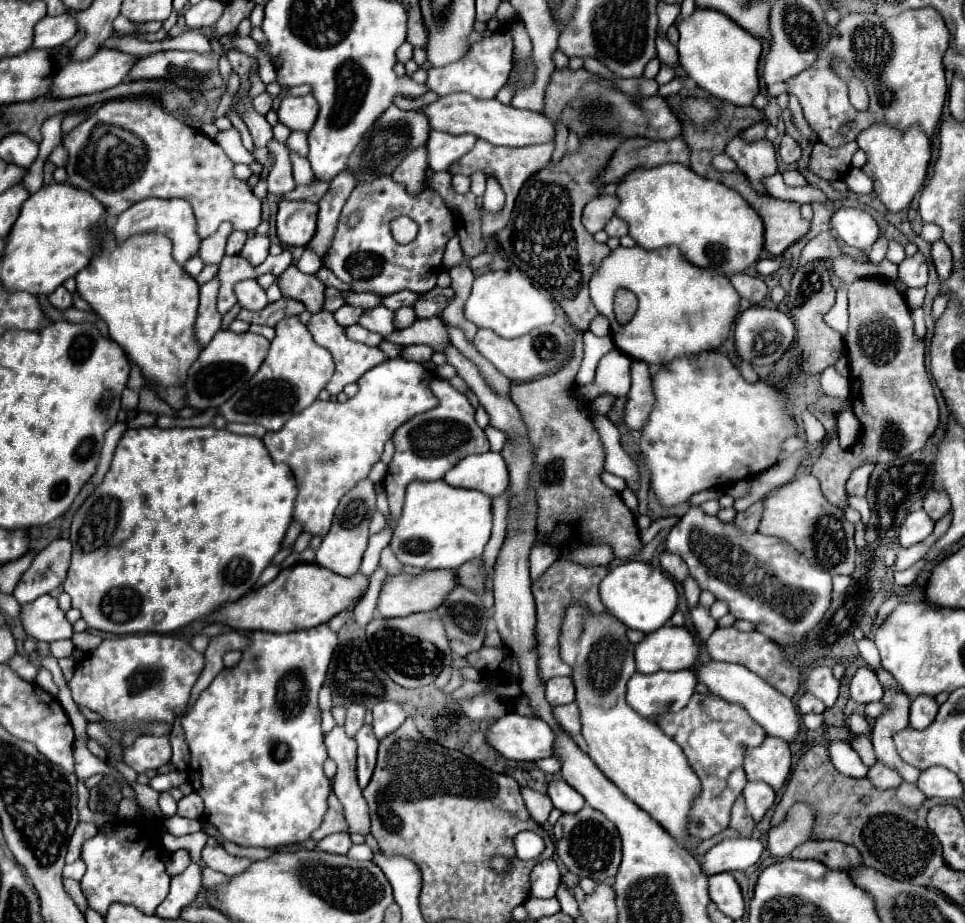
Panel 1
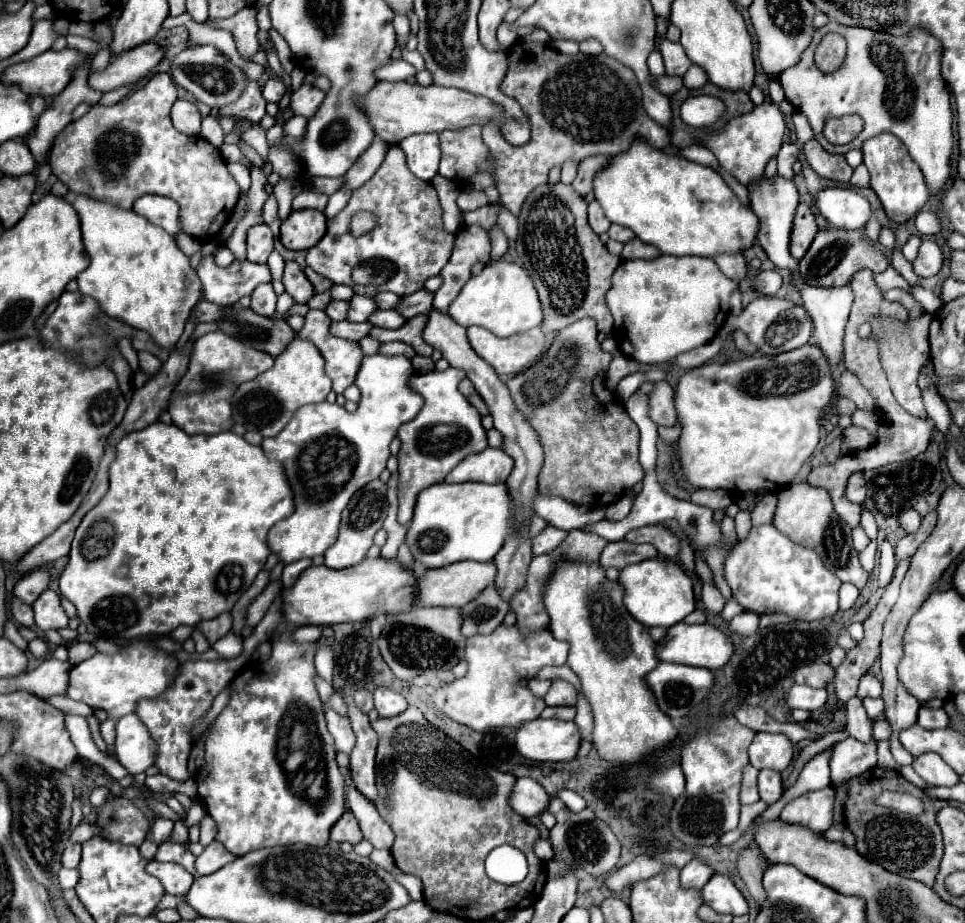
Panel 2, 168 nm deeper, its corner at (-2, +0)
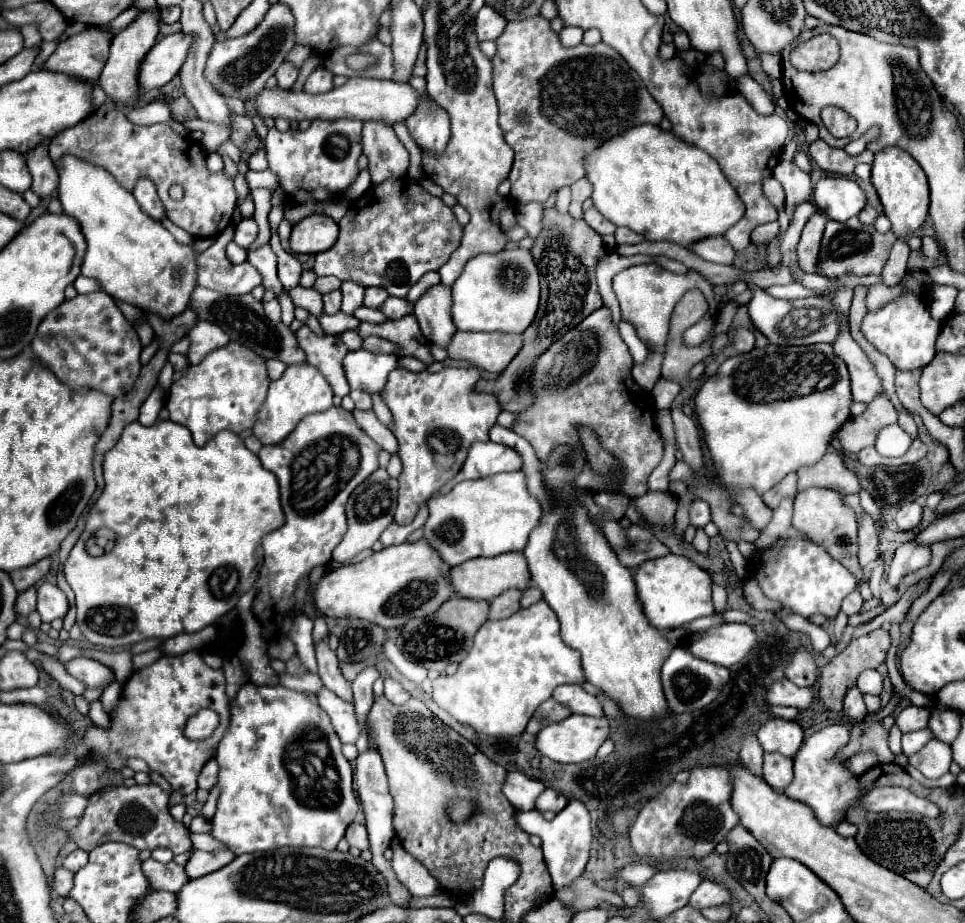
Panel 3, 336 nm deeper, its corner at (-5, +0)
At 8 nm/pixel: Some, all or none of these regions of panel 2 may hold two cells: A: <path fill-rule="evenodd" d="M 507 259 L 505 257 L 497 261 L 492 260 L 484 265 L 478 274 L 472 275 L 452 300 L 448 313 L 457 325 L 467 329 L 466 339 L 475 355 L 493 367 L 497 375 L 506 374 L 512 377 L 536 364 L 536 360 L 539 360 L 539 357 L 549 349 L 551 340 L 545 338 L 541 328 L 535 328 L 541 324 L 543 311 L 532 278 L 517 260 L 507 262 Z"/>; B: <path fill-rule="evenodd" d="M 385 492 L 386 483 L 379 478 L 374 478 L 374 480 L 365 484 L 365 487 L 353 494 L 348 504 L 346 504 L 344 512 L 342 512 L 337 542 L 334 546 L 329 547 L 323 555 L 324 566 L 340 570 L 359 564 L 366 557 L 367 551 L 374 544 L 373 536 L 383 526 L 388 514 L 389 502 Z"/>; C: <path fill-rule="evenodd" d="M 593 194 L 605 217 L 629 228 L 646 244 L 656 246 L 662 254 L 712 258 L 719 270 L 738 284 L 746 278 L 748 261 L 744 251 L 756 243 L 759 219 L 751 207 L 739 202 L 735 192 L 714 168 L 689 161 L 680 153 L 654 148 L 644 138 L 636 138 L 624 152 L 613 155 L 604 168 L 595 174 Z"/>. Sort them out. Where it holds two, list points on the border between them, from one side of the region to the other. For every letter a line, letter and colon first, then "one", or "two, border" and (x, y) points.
A: two, border (465, 328), (471, 325), (478, 325), (500, 337), (534, 328)
B: one
C: two, border (743, 253), (739, 251), (718, 252), (712, 258)

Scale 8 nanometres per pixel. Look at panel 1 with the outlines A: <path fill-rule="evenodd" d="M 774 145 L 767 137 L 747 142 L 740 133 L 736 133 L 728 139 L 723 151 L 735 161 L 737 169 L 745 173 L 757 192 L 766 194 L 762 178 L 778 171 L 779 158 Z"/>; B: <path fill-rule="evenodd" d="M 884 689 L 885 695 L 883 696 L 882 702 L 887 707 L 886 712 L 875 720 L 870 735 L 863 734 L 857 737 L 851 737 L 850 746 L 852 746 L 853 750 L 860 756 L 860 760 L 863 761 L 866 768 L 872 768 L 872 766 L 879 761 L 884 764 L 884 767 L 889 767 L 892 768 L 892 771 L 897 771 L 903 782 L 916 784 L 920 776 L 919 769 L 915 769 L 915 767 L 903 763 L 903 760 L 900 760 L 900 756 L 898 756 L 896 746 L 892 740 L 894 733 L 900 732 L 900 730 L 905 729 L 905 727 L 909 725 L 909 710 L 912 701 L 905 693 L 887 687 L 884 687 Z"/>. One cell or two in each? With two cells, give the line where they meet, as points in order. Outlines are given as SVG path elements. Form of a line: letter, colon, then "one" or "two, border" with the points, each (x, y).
A: one
B: two, border (870, 735), (869, 739), (875, 757), (878, 760)

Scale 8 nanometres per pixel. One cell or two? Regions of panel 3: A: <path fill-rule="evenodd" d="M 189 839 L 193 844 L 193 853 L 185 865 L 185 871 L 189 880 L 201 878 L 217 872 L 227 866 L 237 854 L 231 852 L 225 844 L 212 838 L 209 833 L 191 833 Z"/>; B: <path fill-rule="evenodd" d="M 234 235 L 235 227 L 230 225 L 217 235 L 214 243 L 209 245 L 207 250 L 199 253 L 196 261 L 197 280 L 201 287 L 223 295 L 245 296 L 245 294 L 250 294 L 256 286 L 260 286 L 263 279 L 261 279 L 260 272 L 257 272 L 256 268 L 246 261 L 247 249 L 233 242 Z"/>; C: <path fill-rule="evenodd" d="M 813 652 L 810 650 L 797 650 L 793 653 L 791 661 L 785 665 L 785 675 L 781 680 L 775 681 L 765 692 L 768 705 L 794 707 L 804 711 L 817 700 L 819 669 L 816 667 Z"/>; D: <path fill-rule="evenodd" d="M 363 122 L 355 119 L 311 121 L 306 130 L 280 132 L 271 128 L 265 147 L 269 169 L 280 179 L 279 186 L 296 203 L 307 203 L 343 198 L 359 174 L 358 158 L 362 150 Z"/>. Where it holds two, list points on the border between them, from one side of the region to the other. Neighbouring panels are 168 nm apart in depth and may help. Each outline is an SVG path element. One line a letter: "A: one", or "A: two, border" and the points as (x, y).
A: two, border (227, 849), (206, 851), (196, 848), (193, 850)
B: two, border (232, 241), (225, 247), (226, 257), (235, 264), (245, 261)
C: two, border (784, 676), (801, 686), (815, 685)
D: one

